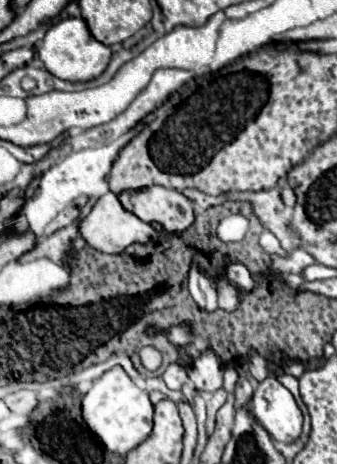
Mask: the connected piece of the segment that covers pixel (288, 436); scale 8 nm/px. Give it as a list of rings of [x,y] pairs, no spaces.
[[[268,376],[256,386],[250,410],[278,442],[288,444],[298,440],[302,434],[302,410],[298,408],[294,396],[274,376]]]

